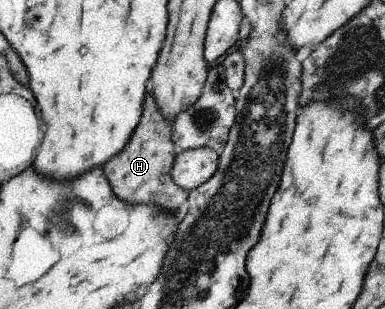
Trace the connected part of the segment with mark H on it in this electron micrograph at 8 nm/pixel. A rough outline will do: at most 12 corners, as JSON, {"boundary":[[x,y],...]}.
{"boundary":[[147,91],[139,123],[102,165],[117,199],[182,214],[171,124]]}

